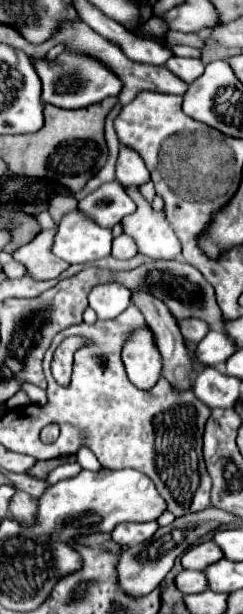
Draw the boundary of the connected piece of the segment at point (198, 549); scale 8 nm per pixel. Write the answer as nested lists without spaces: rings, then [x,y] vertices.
[[[203,541],[195,547],[191,547],[183,555],[183,567],[195,569],[195,571],[205,571],[211,563],[217,563],[221,557],[223,557],[223,551],[219,551],[219,545],[215,541]]]

